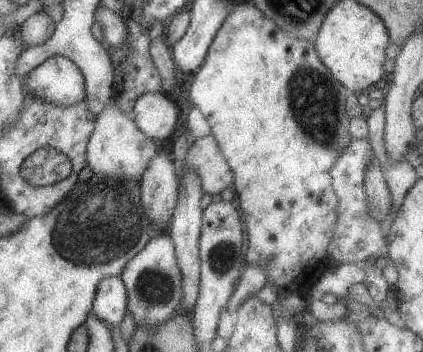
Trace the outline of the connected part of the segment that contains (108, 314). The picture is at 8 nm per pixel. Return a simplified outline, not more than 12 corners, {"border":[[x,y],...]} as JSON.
{"border":[[118,275],[101,278],[91,312],[111,328],[125,314]]}

